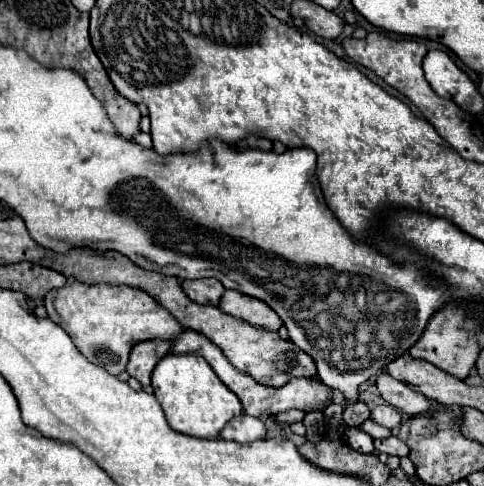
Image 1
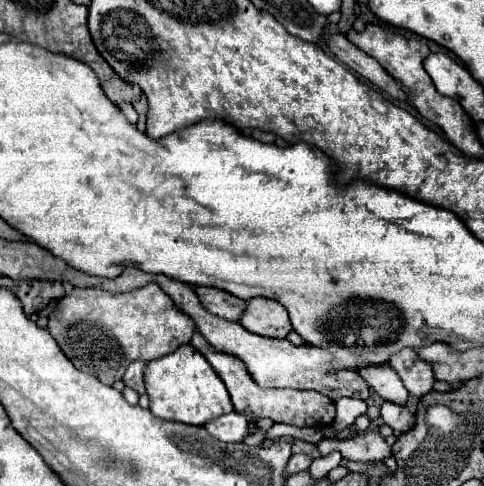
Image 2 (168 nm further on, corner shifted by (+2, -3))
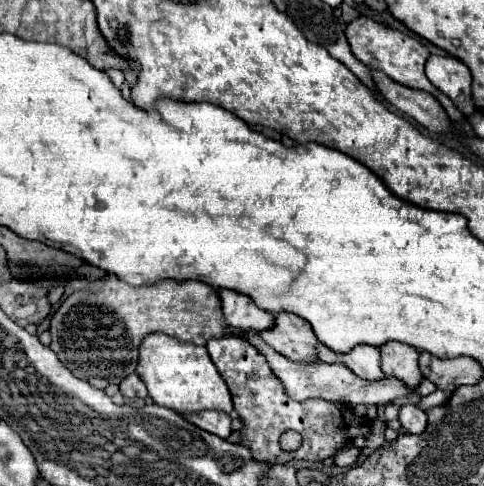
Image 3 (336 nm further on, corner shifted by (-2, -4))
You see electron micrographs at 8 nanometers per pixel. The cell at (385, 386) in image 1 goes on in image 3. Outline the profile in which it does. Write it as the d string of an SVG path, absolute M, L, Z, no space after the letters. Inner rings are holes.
M355 345L349 353L341 355L341 361L361 379L383 379L383 371L379 367L379 349L371 345Z

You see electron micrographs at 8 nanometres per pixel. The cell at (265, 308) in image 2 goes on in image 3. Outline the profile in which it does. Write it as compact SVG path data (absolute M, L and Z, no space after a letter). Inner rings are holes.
M293 313L275 315L275 327L269 331L261 331L259 337L291 361L297 363L319 361L317 359L319 341L311 325Z

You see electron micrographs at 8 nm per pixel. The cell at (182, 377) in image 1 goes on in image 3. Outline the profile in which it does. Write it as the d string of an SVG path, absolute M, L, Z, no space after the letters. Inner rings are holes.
M153 333L141 343L137 375L141 377L141 381L145 381L147 391L157 405L169 407L181 415L205 409L223 413L233 411L229 389L205 347L193 343L177 343L177 339L171 339L165 333Z

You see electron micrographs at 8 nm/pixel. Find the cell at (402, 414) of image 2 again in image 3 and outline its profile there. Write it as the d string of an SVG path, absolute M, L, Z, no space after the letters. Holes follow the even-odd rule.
M403 405L399 421L407 433L423 433L427 427L427 415L415 405Z

